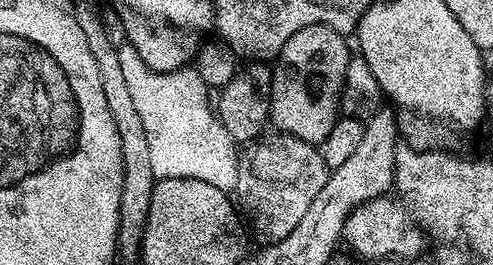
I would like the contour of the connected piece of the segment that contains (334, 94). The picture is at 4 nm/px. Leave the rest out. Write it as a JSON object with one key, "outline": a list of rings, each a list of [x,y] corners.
{"outline":[[[308,25],[285,42],[273,68],[271,124],[279,131],[320,145],[338,120],[343,79],[352,58],[347,39],[324,25]]]}

